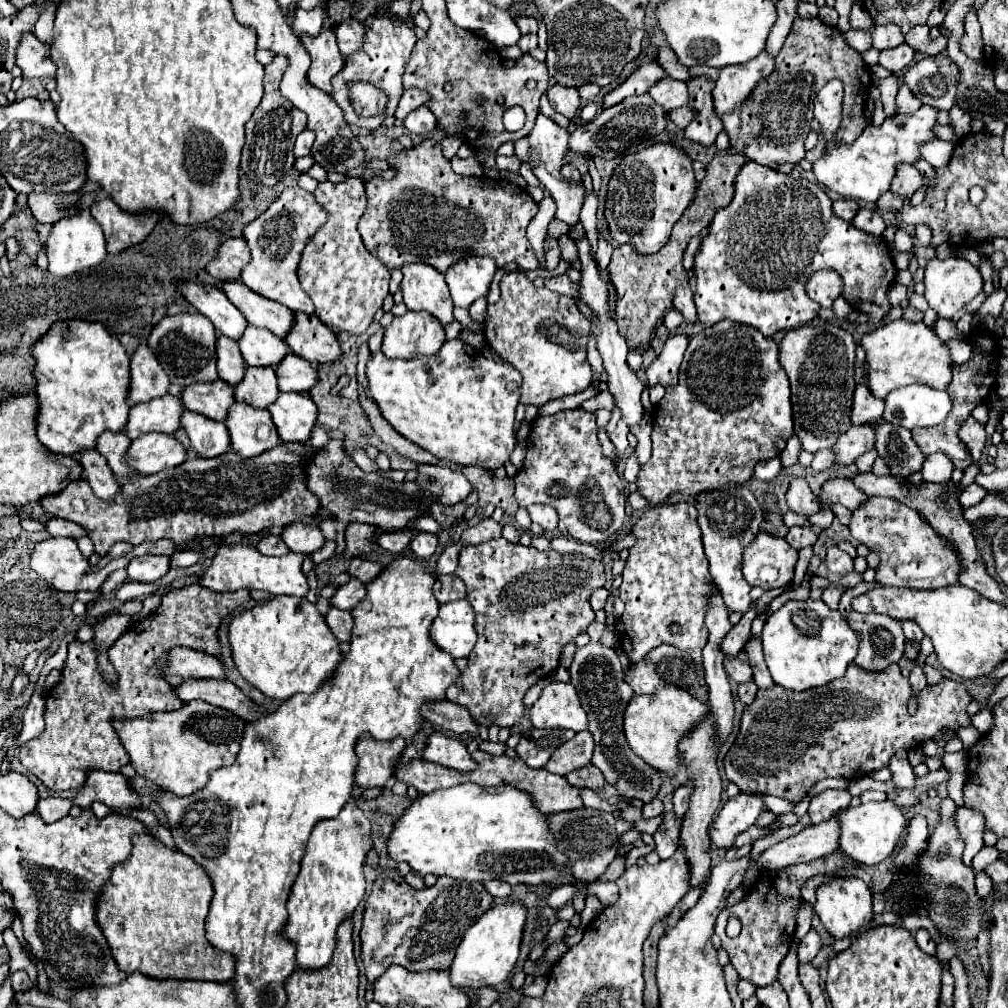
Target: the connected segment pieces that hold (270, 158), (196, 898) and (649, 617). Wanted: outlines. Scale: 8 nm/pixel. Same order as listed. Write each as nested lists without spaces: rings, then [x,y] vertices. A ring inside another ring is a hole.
[[[275,55],[273,63],[265,67],[265,95],[261,103],[257,105],[253,117],[245,125],[245,147],[243,147],[243,159],[241,159],[241,169],[243,173],[261,185],[277,185],[285,175],[291,173],[295,157],[293,157],[293,145],[295,137],[305,131],[305,113],[299,113],[281,93],[279,93],[279,81],[287,69],[287,57]]]
[[[135,835],[131,857],[113,869],[97,905],[99,925],[119,967],[125,973],[139,971],[151,979],[203,979],[217,983],[231,981],[235,975],[235,957],[215,949],[205,937],[205,919],[211,897],[211,877],[207,877],[207,871],[201,865],[195,865],[193,857],[181,853],[179,849],[165,847],[157,837]]]
[[[685,501],[657,505],[647,509],[631,531],[637,535],[637,541],[629,549],[629,559],[621,573],[623,583],[619,587],[625,613],[615,623],[623,651],[631,663],[639,663],[657,645],[671,643],[687,651],[697,667],[701,667],[701,649],[709,635],[703,623],[709,593],[709,565],[703,553],[697,509]],[[671,623],[681,625],[681,635],[669,633]]]

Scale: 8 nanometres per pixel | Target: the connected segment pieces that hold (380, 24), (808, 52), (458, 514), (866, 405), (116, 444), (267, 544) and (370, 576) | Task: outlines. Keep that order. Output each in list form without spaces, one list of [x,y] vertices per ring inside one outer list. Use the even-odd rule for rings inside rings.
[[[381,11],[377,15],[371,15],[363,21],[365,25],[365,45],[359,53],[347,57],[345,61],[345,67],[331,79],[333,83],[333,99],[335,103],[343,109],[345,113],[345,119],[349,125],[357,125],[357,127],[363,127],[363,129],[377,129],[381,125],[381,121],[387,117],[387,115],[393,115],[395,109],[397,109],[397,103],[399,103],[399,97],[403,93],[403,69],[411,57],[411,51],[415,47],[415,33],[413,33],[413,23],[403,23],[395,17],[391,17],[389,13]],[[355,81],[367,81],[371,85],[375,85],[377,89],[381,89],[383,93],[387,93],[387,107],[383,113],[379,115],[373,115],[373,117],[361,117],[355,109],[353,109],[353,103],[349,101],[349,89],[347,85],[349,83],[355,83]]]
[[[797,17],[779,55],[775,57],[775,71],[753,89],[743,107],[721,117],[731,147],[743,153],[747,159],[771,169],[779,169],[783,163],[799,163],[805,157],[803,141],[811,131],[813,121],[811,101],[821,87],[835,77],[845,85],[843,125],[837,135],[839,141],[853,143],[867,127],[865,115],[859,113],[869,99],[871,71],[861,55],[847,45],[837,27],[829,27],[821,19]]]
[[[473,490],[470,494],[465,501],[449,507],[433,503],[429,506],[429,512],[443,528],[453,527],[455,521],[463,518],[467,507],[478,503],[477,491]]]
[[[867,363],[863,365],[863,379],[857,383],[855,395],[853,395],[853,411],[851,421],[861,423],[875,423],[883,415],[883,399],[877,399],[871,395],[871,389],[867,389]]]
[[[103,433],[97,441],[97,451],[107,459],[115,475],[137,475],[127,465],[127,445],[131,445],[131,439],[125,433]]]
[[[270,534],[263,538],[263,543],[259,543],[259,551],[267,556],[282,556],[290,552],[290,549],[280,536]]]
[[[355,557],[351,561],[351,567],[349,567],[349,573],[357,579],[361,579],[363,583],[369,583],[373,581],[381,571],[385,569],[383,563],[379,561],[369,561],[369,559],[363,559],[363,557]]]

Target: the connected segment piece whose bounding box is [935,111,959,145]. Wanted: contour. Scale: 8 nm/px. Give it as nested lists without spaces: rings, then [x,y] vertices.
[[[939,111],[937,121],[939,121],[939,125],[935,127],[937,137],[939,137],[939,139],[943,139],[943,141],[951,141],[953,145],[957,145],[957,143],[959,143],[959,137],[957,137],[957,133],[951,129],[951,119],[949,119],[949,113],[947,113],[947,111]]]

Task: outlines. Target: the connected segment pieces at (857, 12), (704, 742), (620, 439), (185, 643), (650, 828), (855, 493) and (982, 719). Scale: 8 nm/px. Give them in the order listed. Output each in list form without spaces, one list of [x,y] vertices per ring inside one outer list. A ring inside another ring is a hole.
[[[853,5],[853,9],[851,9],[851,17],[849,17],[849,21],[851,21],[851,27],[853,29],[867,29],[867,31],[871,31],[873,33],[873,29],[875,29],[875,21],[871,21],[871,15],[861,7],[861,5]]]
[[[707,717],[707,721],[701,721],[687,737],[681,739],[679,749],[689,773],[689,779],[695,783],[695,791],[689,799],[689,811],[683,817],[683,827],[681,827],[681,837],[679,843],[685,851],[687,863],[689,863],[689,885],[691,887],[701,887],[705,889],[709,885],[709,877],[711,877],[711,841],[709,841],[709,825],[713,821],[713,815],[719,809],[721,803],[721,777],[717,771],[717,763],[715,763],[715,745],[711,741],[713,737],[713,721],[711,717]]]
[[[613,409],[611,421],[607,423],[607,435],[609,435],[609,439],[615,443],[617,455],[623,457],[625,451],[627,451],[627,435],[629,435],[629,427],[623,425],[623,415],[619,413],[619,409]]]
[[[199,583],[187,585],[181,589],[169,589],[163,595],[163,601],[155,613],[151,613],[147,619],[135,621],[125,635],[121,635],[107,651],[107,657],[117,673],[117,683],[105,681],[103,673],[99,671],[97,663],[97,645],[95,641],[71,641],[69,643],[69,657],[65,661],[65,667],[61,671],[61,681],[49,691],[47,705],[45,705],[45,731],[27,741],[20,748],[20,761],[27,771],[31,771],[37,779],[43,781],[43,785],[51,791],[67,791],[67,789],[79,789],[83,787],[87,779],[87,771],[103,769],[103,771],[121,771],[129,763],[127,751],[123,749],[119,735],[115,733],[113,719],[133,719],[133,717],[147,717],[155,711],[169,711],[169,709],[181,709],[185,701],[179,701],[175,697],[173,687],[163,679],[163,669],[167,667],[167,651],[175,647],[191,647],[199,651],[207,651],[211,655],[221,655],[221,643],[217,637],[221,621],[231,615],[235,609],[243,607],[251,599],[250,591],[240,589],[235,593],[215,593]]]
[[[661,815],[652,819],[644,819],[644,820],[641,819],[640,821],[635,823],[635,829],[653,835],[657,831],[661,823],[662,823]]]
[[[829,479],[823,483],[821,491],[819,491],[819,501],[825,505],[833,505],[833,503],[841,503],[847,509],[857,509],[863,499],[867,499],[865,493],[861,493],[851,479]]]
[[[983,707],[977,715],[971,717],[971,723],[975,729],[979,729],[979,733],[987,733],[991,727],[993,727],[993,709],[989,707]]]

